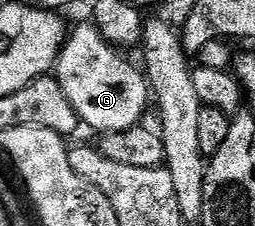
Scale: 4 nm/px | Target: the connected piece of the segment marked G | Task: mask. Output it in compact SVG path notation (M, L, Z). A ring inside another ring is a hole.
M96 28L72 30L71 36L66 40L65 47L61 51L55 66L57 82L63 87L71 107L77 112L78 118L85 121L93 129L98 129L98 134L122 133L125 129L132 129L142 124L141 116L145 108L151 105L150 84L146 74L140 68L138 70L127 58L122 50L111 41L106 41Z

